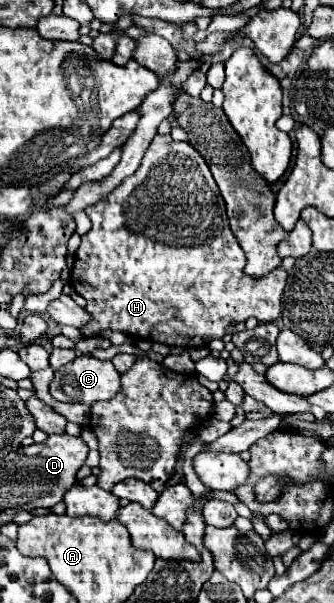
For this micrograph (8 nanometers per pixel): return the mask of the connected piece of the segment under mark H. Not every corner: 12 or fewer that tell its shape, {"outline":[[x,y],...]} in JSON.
{"outline":[[189,143],[85,209],[93,325],[203,347],[281,315]]}

